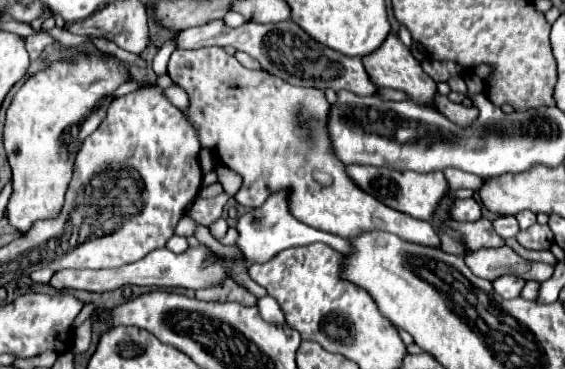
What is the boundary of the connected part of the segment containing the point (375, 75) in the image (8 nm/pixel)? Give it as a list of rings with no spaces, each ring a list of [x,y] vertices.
[[[389,34],[387,42],[375,52],[371,54],[371,58],[363,58],[363,66],[371,78],[371,82],[375,86],[381,88],[395,88],[401,90],[409,96],[409,100],[421,104],[421,106],[429,106],[435,108],[435,94],[437,94],[437,84],[433,82],[431,76],[427,76],[419,64],[419,60],[411,54],[409,48],[403,46],[403,42],[399,40],[399,36]]]

